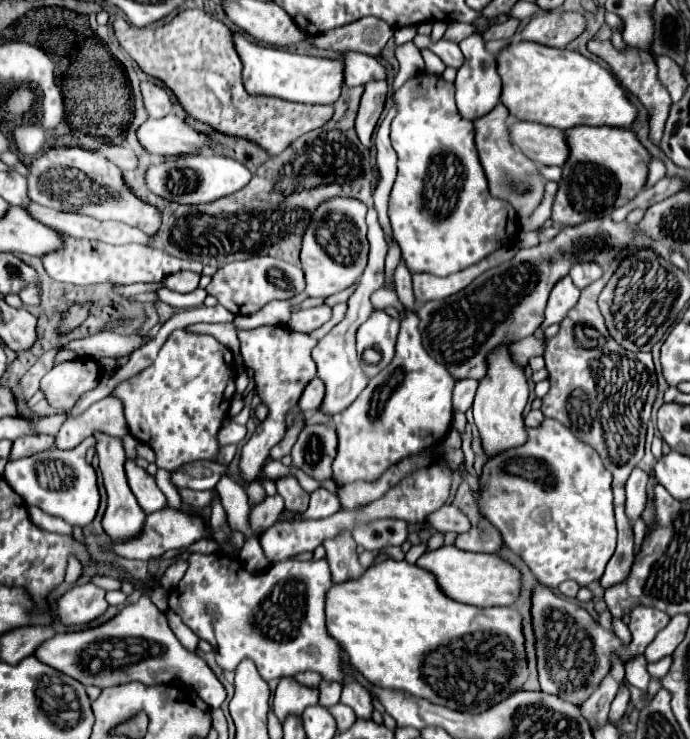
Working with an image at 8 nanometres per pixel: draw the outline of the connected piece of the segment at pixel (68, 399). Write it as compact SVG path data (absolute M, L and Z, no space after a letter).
M74 358L58 364L42 378L42 390L50 406L66 412L74 402L88 390L92 390L100 380L100 368L96 360Z

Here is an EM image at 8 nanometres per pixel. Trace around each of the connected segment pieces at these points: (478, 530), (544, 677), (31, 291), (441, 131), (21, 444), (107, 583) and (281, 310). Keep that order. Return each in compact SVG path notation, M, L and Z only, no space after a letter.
M482 518L482 522L472 526L466 534L458 534L454 546L470 552L498 552L502 546L502 538L498 530Z
M538 586L532 596L532 622L536 634L538 676L542 692L554 694L564 702L580 706L610 674L612 654L616 654L622 660L622 664L644 654L646 646L656 638L656 634L668 626L670 616L650 606L636 606L630 612L628 622L632 640L628 644L622 644L622 640L612 630L602 628L582 606L570 602L564 596L554 594L546 586Z
M36 286L24 288L24 290L20 292L20 298L22 298L22 302L24 302L26 308L36 308L36 306L40 306L40 296L38 296L38 288L36 288Z
M420 72L396 90L394 104L398 112L390 124L390 140L398 154L398 176L390 192L388 216L410 274L426 272L444 278L480 262L500 246L514 242L518 234L516 214L508 202L488 192L488 180L474 144L474 126L456 108L454 82L446 82L440 74Z
M34 432L34 434L28 434L28 436L20 436L20 438L14 440L10 458L18 458L18 456L34 454L34 452L38 452L38 450L52 448L54 442L56 442L56 436L52 436L52 434L40 434L40 432Z
M96 576L92 582L104 590L120 590L122 588L122 582L116 578L110 578L110 576Z
M298 294L298 298L290 298L290 300L274 300L270 304L266 304L262 310L258 310L256 314L250 316L236 316L234 318L234 326L238 330L248 330L248 328L258 328L264 324L286 324L288 318L292 316L292 310L296 306L302 304L302 300L306 298L306 294Z

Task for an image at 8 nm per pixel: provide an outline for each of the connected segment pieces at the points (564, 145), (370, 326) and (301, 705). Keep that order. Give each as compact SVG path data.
M512 122L508 126L512 142L540 166L564 166L570 158L566 132L534 122Z
M374 308L370 318L358 328L358 332L356 332L358 356L362 356L362 352L366 348L374 348L382 354L382 360L378 364L366 364L362 360L362 370L366 370L368 378L374 378L394 358L398 330L400 330L400 320L388 316L382 308Z
M282 678L274 692L272 712L280 722L284 722L288 716L300 716L308 706L316 706L318 698L318 688L300 684L294 678Z

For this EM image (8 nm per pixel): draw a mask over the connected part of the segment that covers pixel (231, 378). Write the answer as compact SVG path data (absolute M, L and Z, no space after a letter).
M180 328L180 330L174 330L166 338L156 360L148 368L138 372L136 376L120 382L112 390L112 396L118 398L124 406L124 418L126 418L130 434L136 440L142 440L154 448L158 468L172 472L182 466L182 458L214 460L218 452L216 432L226 420L232 396L236 392L235 370L232 352L224 344L220 344L214 336L196 334L196 332L188 332L186 328Z

